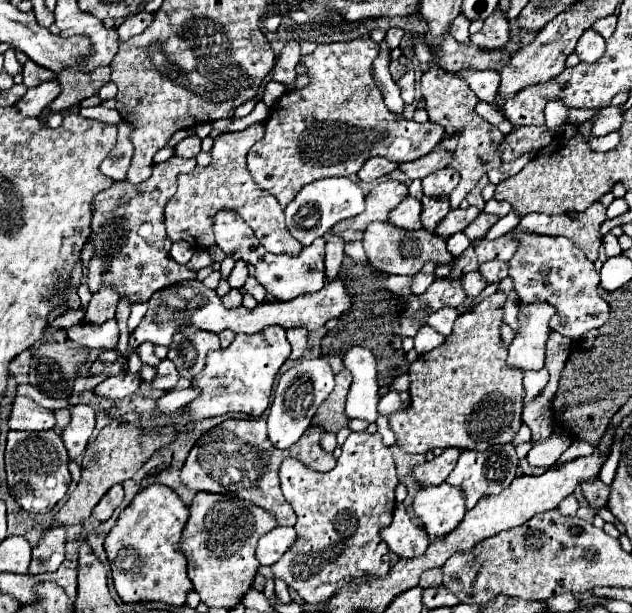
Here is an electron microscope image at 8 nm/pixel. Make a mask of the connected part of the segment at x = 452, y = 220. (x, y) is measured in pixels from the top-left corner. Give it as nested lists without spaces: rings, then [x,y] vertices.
[[[470,205],[468,209],[456,209],[456,211],[450,211],[444,221],[436,227],[436,233],[442,235],[442,237],[450,237],[452,233],[458,233],[458,231],[464,231],[476,217],[478,217],[480,209]]]

